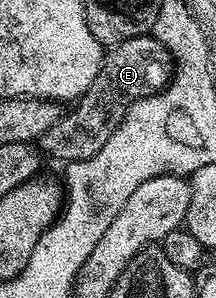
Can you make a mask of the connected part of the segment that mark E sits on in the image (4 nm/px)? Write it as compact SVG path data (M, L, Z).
M153 35L128 38L128 42L107 47L92 86L88 86L86 93L78 97L71 112L69 109L60 118L60 122L52 126L52 130L46 131L38 139L37 147L49 159L51 156L66 164L81 162L92 158L92 154L100 154L100 146L112 138L116 126L120 126L126 117L126 111L137 100L155 96L162 91L169 84L173 71L174 61L170 59L168 50Z

